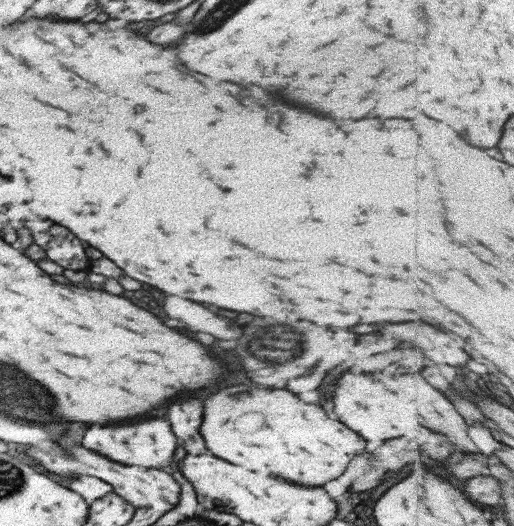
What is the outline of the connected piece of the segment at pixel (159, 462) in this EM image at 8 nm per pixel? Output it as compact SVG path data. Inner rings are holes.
M143 418L133 422L123 422L119 426L101 426L93 424L87 428L83 446L99 452L103 456L109 456L115 462L129 464L129 466L141 466L143 468L165 468L165 464L171 464L171 456L177 448L177 438L171 430L171 424L165 418Z

